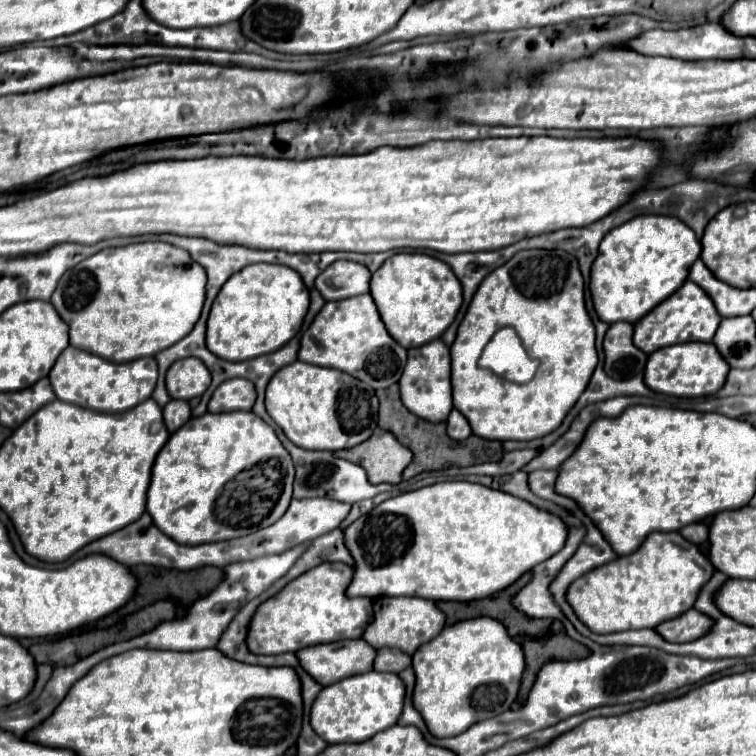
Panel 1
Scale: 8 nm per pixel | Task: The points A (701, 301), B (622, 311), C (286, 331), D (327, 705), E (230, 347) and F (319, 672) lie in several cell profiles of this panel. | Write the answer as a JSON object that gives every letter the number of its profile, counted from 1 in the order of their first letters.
{"A":1,"B":2,"C":3,"D":4,"E":3,"F":5}

